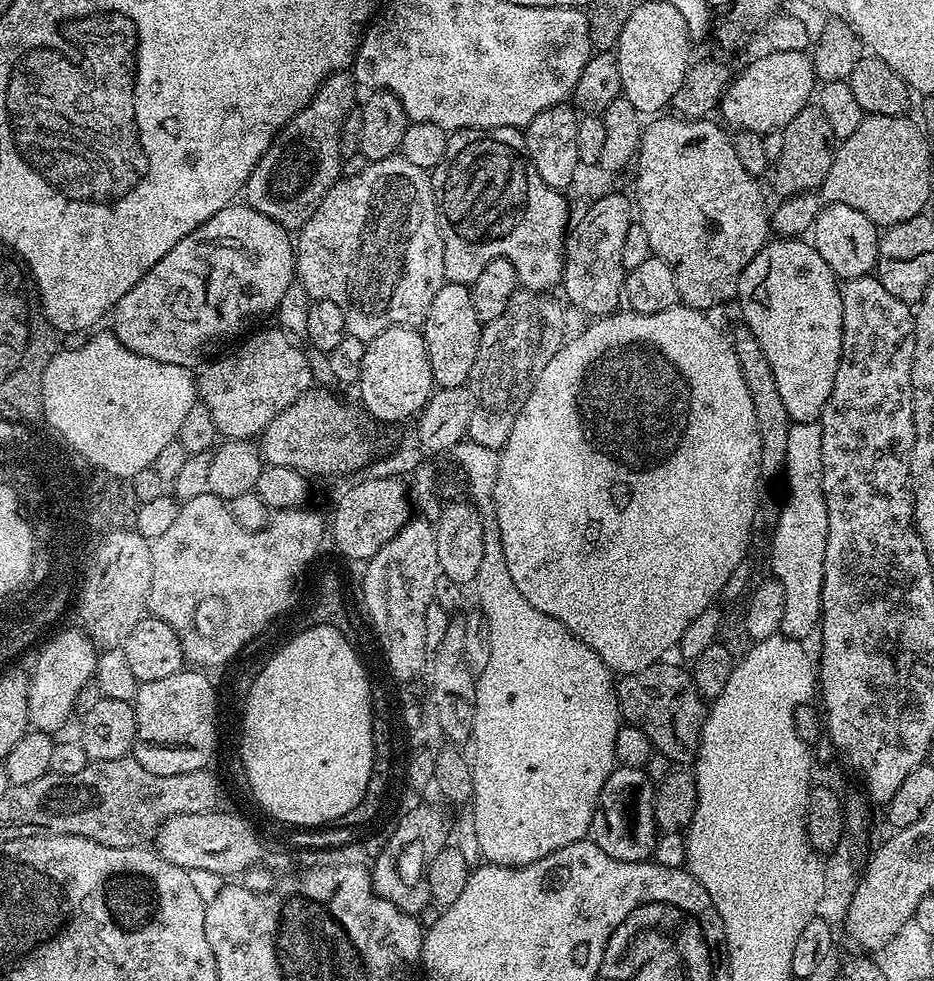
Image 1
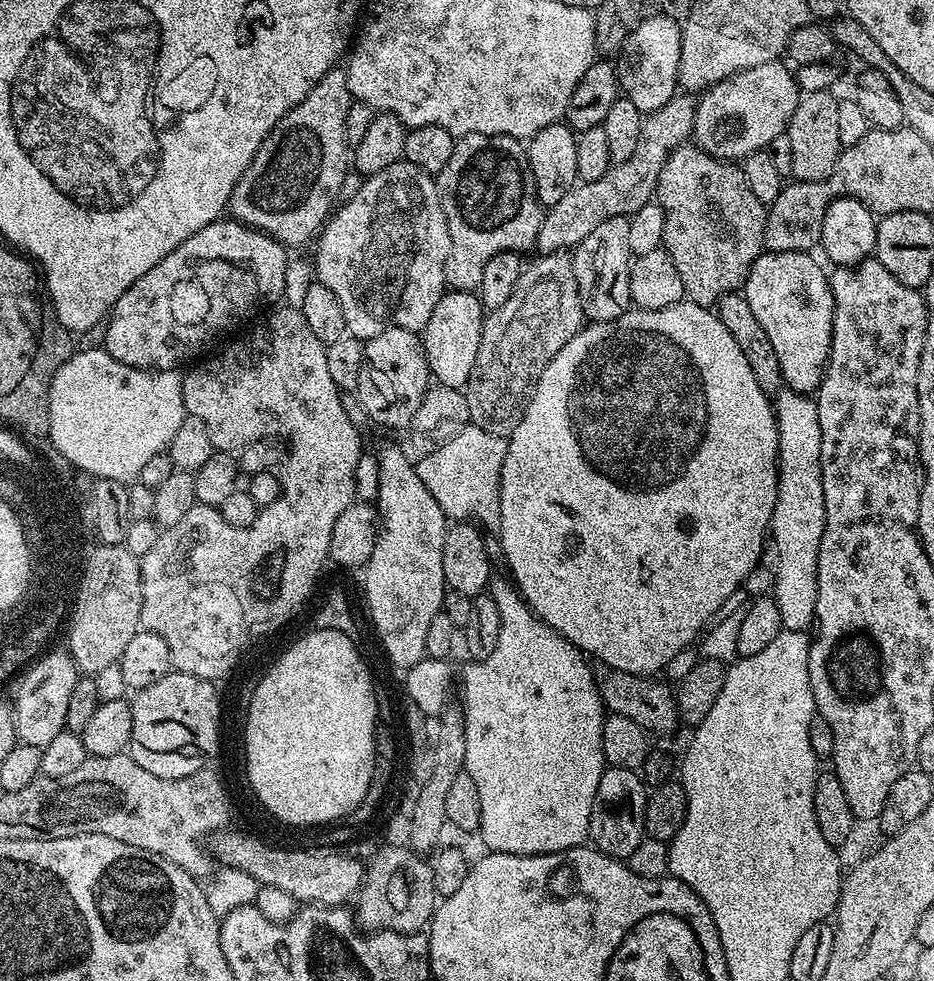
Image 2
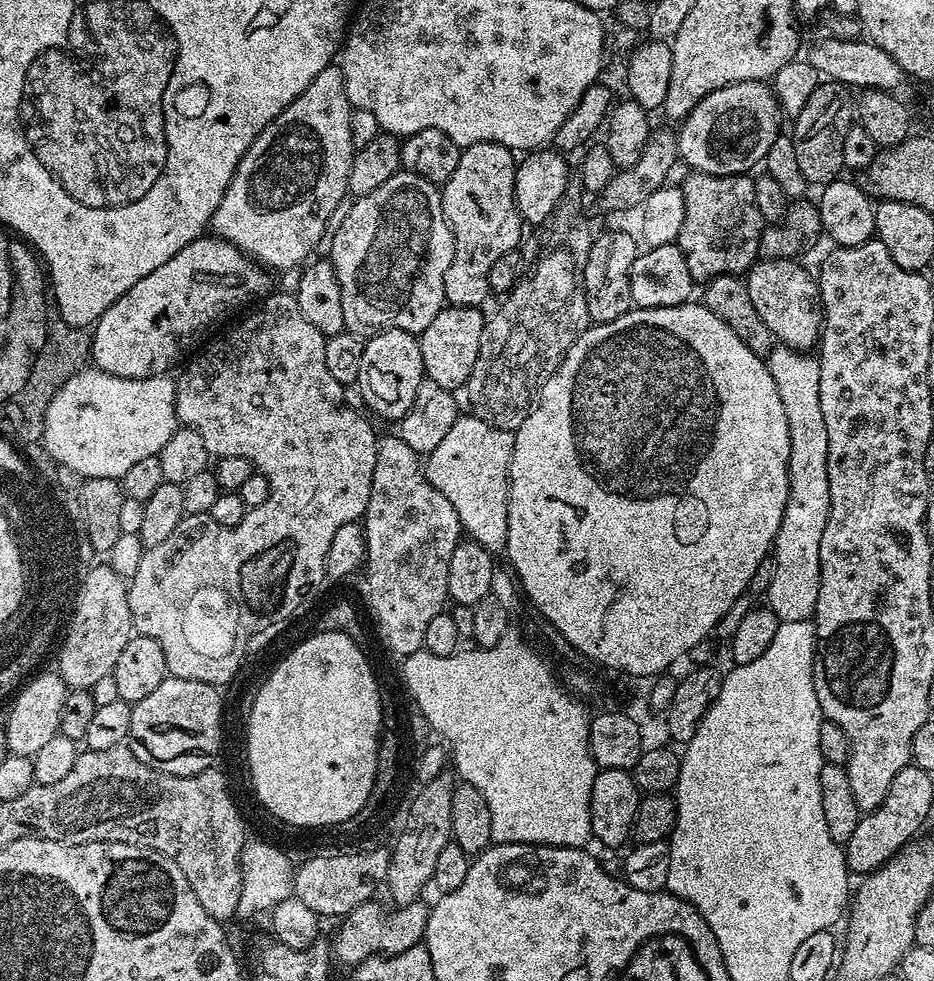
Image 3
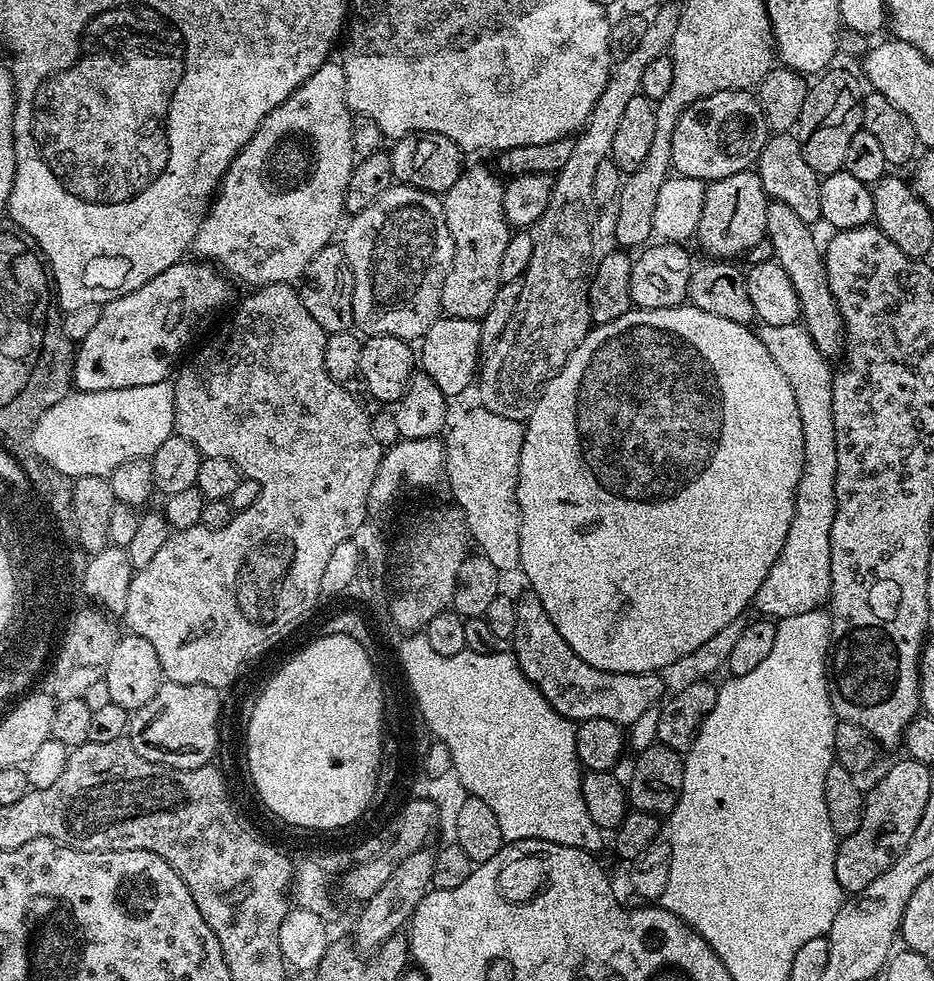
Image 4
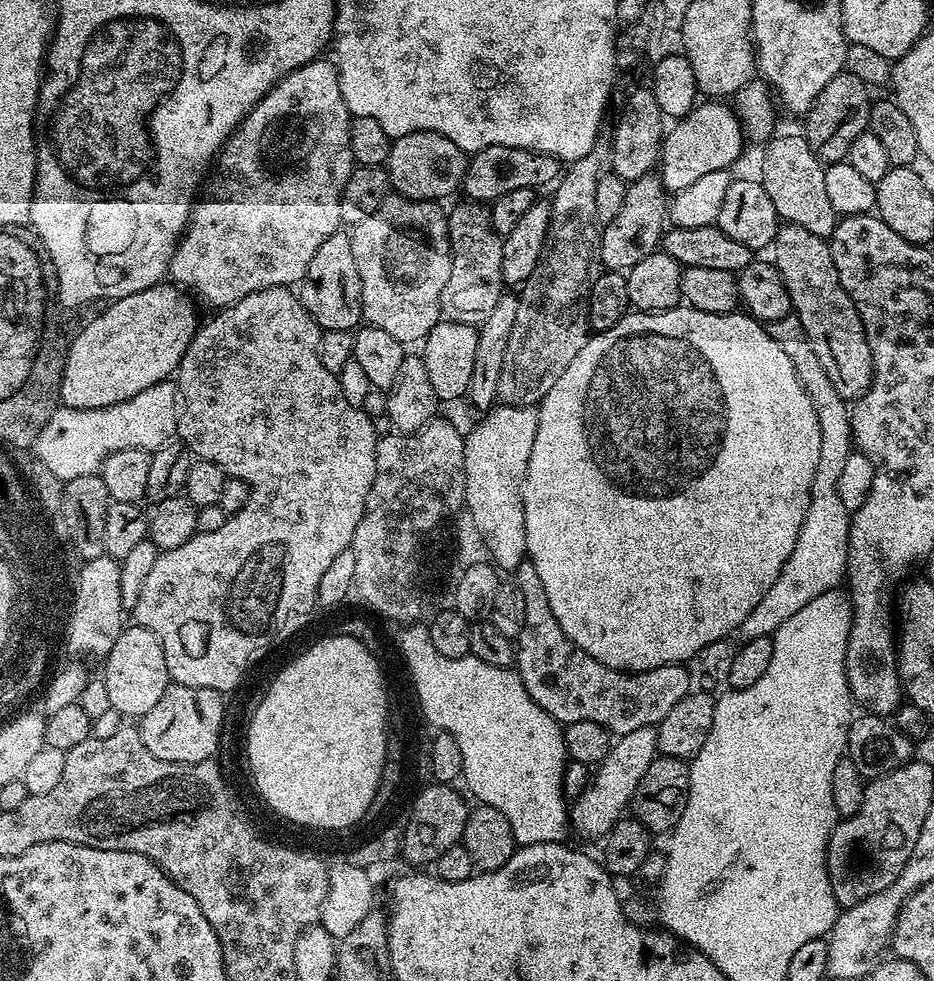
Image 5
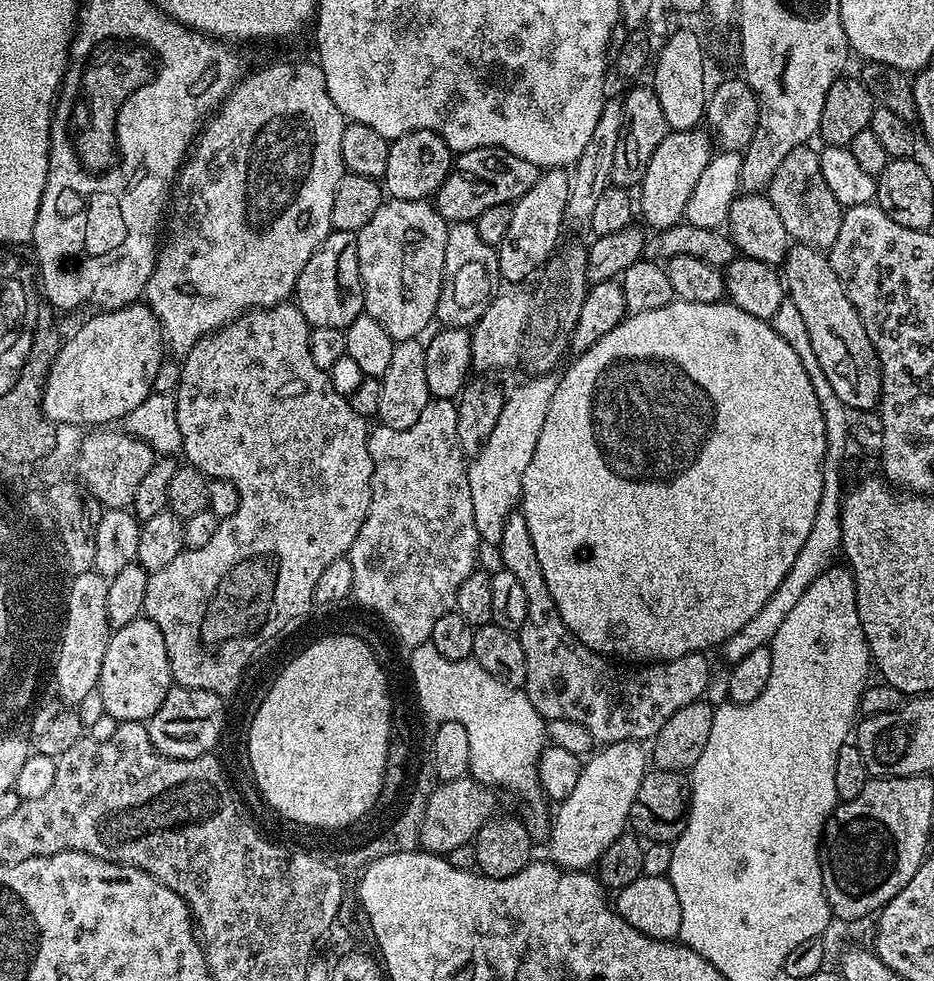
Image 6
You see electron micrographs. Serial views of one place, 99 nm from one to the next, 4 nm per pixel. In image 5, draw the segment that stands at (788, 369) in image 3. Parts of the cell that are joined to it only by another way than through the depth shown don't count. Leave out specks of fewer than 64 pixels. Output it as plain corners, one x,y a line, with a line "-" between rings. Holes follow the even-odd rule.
789,314
771,321
767,325
770,338
786,350
790,362
794,362
794,370
814,406
814,414
818,414
818,434
822,442
818,449
818,468
814,470
814,482
810,490
810,506
806,510
806,518
798,530
798,538
794,542
794,550
790,550
790,558
782,566
774,586
766,590
762,602
746,614
740,624
739,635
744,640
753,640
759,636
772,636
786,618
798,614
802,606
808,605
818,594
826,594
841,587
848,570
848,522
850,508
844,505
844,496
840,493
840,479
844,476
844,467
848,464
848,455
854,452
852,439
852,418
849,401
844,400
830,378
826,378
826,370
818,363
818,354
804,337
802,322
795,314

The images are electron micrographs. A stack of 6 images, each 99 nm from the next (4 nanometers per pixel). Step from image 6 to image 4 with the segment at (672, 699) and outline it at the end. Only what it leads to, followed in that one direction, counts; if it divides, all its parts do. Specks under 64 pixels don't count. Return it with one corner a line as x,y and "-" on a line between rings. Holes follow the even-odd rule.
531,590
525,593
516,600
514,655
520,669
552,703
554,710
573,722
606,718
621,726
631,726
665,695
664,682
659,675
614,674
582,662
582,658
570,650
566,638
558,634
554,622
550,622
550,614
546,614
536,593

